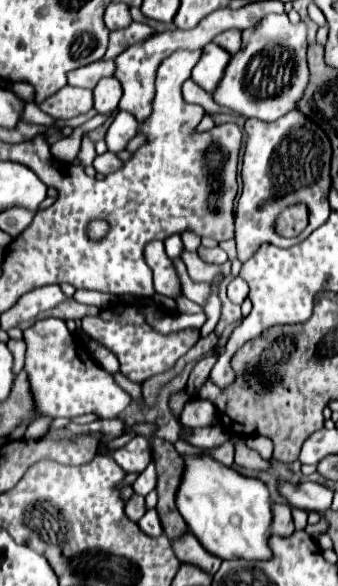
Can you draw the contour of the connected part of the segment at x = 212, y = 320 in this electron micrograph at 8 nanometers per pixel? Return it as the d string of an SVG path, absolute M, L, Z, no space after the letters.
M219 274L212 282L212 298L208 300L208 304L204 306L204 314L206 314L206 322L200 328L200 334L206 336L210 332L214 332L218 320L220 320L220 298L218 298L218 282L223 279L223 275Z

